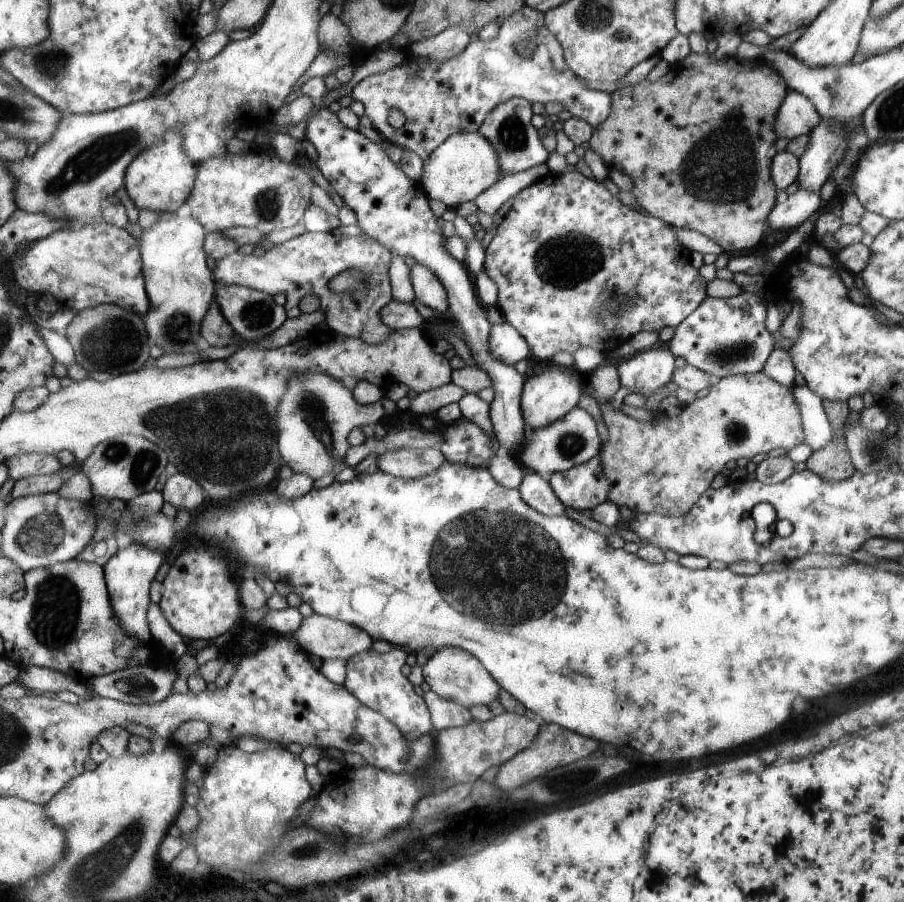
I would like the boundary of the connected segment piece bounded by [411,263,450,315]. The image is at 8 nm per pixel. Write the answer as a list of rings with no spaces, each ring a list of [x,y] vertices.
[[[417,263],[412,268],[411,279],[416,299],[420,299],[426,306],[438,312],[448,314],[450,310],[448,293],[435,272]]]

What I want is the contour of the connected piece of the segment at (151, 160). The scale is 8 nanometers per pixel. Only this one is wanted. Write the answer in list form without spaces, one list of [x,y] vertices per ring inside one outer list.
[[[167,132],[157,144],[145,148],[133,158],[126,171],[125,188],[138,209],[175,211],[192,197],[199,170],[183,148],[181,134]]]

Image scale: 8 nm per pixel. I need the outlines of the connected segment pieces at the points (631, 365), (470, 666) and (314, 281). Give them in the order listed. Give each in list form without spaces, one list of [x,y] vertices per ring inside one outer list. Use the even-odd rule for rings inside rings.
[[[651,348],[648,352],[638,352],[618,366],[620,386],[633,391],[649,392],[661,388],[672,380],[674,359],[667,350]]]
[[[457,647],[439,649],[423,667],[423,675],[431,690],[442,698],[450,699],[466,708],[481,704],[489,705],[498,698],[501,690],[477,656]]]
[[[341,224],[327,232],[306,231],[299,237],[273,246],[263,257],[257,257],[254,253],[245,256],[241,252],[228,255],[216,262],[213,274],[217,284],[242,285],[272,296],[285,293],[290,317],[302,315],[299,302],[314,293],[321,298],[322,309],[327,313],[327,327],[370,344],[382,344],[393,332],[384,325],[380,314],[388,303],[394,301],[390,281],[393,258],[393,253],[370,238],[358,225]],[[356,270],[364,274],[359,291],[341,294],[330,288],[330,283],[339,274]]]

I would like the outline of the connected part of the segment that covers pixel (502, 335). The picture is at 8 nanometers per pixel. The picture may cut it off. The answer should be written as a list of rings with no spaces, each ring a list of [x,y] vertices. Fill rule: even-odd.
[[[506,322],[492,326],[488,348],[496,360],[510,366],[531,355],[531,348],[520,332]]]

